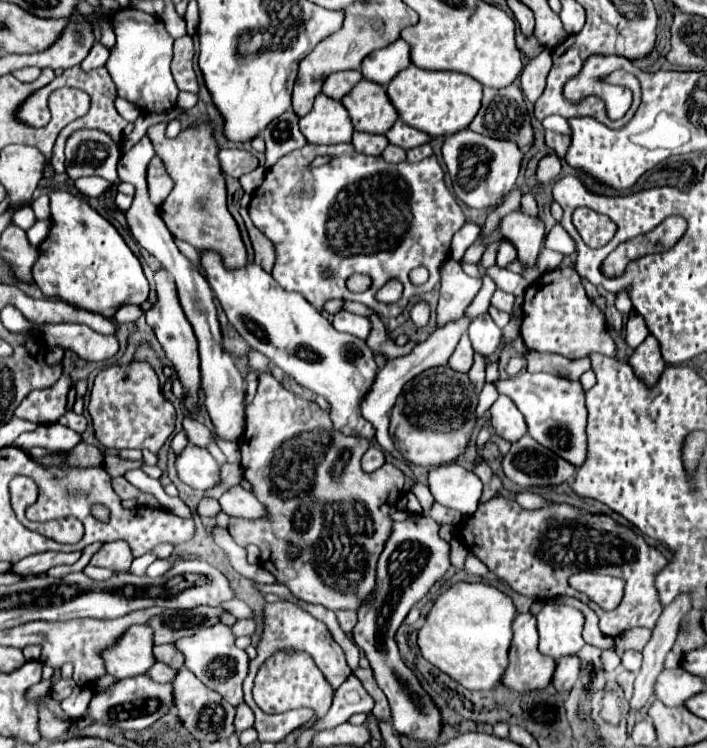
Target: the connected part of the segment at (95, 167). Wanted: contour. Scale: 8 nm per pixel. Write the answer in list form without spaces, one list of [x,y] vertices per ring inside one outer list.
[[[77,130],[67,138],[65,144],[65,166],[71,180],[83,176],[101,176],[113,186],[119,186],[117,162],[121,150],[101,130]]]

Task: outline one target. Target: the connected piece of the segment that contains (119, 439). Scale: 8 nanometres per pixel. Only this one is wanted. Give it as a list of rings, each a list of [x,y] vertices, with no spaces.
[[[131,362],[129,366],[111,365],[95,378],[87,406],[97,440],[109,450],[149,448],[157,454],[175,432],[175,408],[163,396],[157,374],[147,362]]]

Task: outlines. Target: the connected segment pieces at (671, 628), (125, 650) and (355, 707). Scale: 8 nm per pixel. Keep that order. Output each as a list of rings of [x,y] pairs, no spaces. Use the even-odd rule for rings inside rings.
[[[685,594],[679,596],[677,602],[671,602],[667,608],[663,608],[663,614],[659,616],[659,620],[653,628],[653,636],[647,642],[647,646],[643,648],[643,666],[635,680],[631,708],[641,710],[645,706],[645,702],[649,700],[649,696],[653,694],[653,684],[655,684],[659,672],[663,670],[665,656],[671,650],[671,646],[677,638],[679,624],[689,610],[691,610],[691,600]]]
[[[131,626],[121,638],[117,638],[111,646],[101,652],[107,674],[117,680],[145,674],[153,658],[153,640],[149,626]]]
[[[351,674],[347,682],[343,682],[335,692],[335,700],[329,712],[323,718],[319,718],[319,730],[335,728],[347,722],[351,714],[357,714],[357,712],[369,714],[371,710],[373,710],[373,698],[363,688],[361,680],[355,674]]]

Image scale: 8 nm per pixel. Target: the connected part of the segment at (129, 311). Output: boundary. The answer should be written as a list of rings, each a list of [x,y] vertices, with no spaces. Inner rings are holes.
[[[131,304],[120,308],[114,317],[120,323],[130,323],[136,321],[142,314],[140,306]]]

